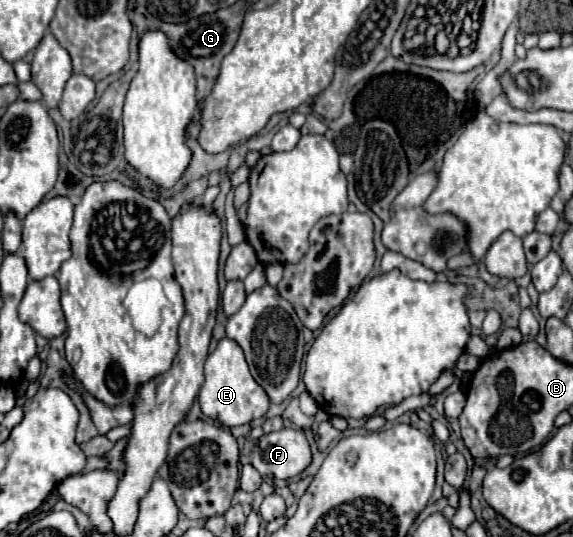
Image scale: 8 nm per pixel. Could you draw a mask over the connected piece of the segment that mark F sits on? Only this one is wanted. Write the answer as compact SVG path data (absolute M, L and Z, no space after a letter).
M282 429L268 433L252 451L252 465L262 477L292 479L298 477L312 461L306 435L298 429Z

